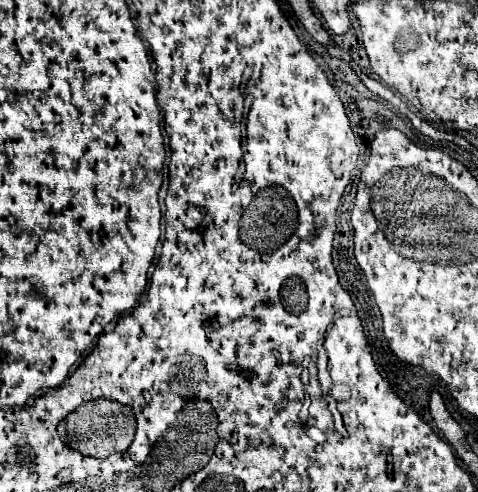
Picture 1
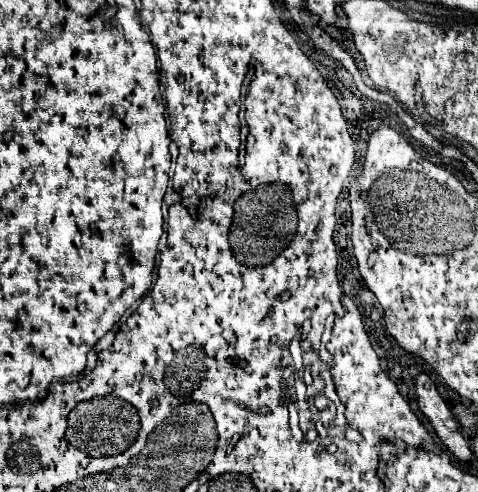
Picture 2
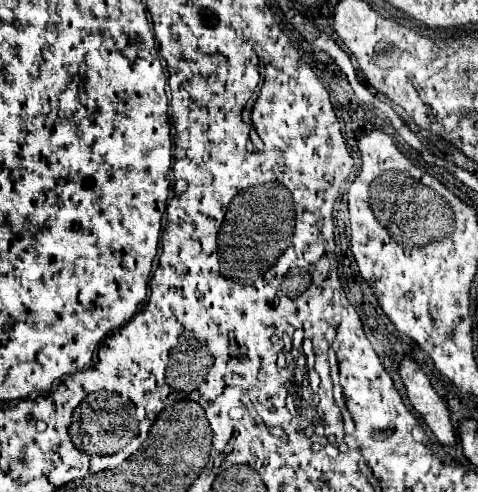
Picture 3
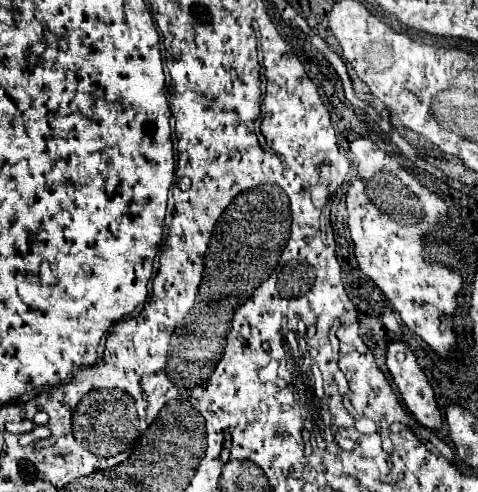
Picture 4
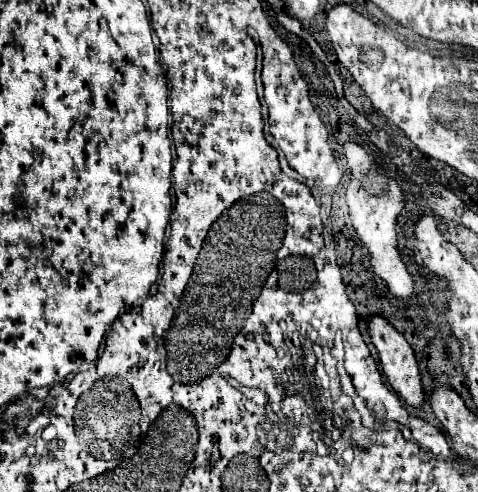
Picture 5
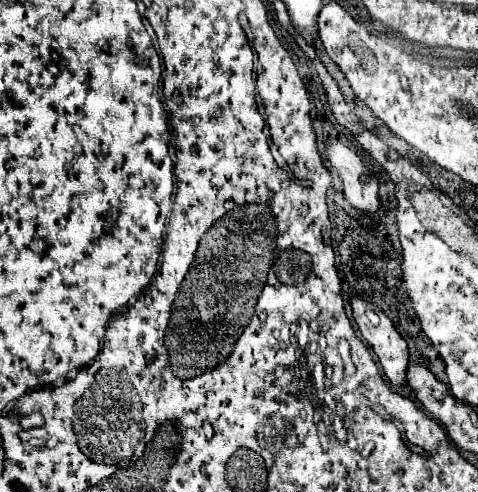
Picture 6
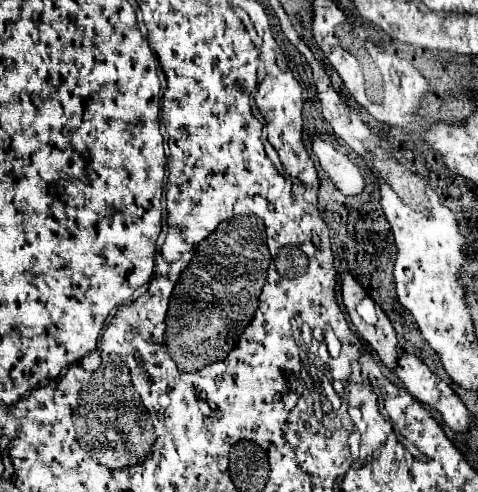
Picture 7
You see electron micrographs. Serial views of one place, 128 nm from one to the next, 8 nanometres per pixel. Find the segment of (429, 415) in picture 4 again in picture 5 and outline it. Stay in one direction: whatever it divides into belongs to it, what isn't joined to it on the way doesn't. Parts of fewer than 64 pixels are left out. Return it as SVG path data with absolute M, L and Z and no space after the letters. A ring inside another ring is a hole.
M372 316L370 318L370 324L368 324L368 330L370 330L370 340L372 344L376 346L378 354L380 354L380 362L382 362L382 370L390 382L390 386L398 392L398 396L412 408L420 410L422 404L424 404L424 398L426 398L426 392L424 392L424 386L422 386L422 376L420 376L420 370L418 370L418 362L416 362L416 356L414 356L414 350L412 346L406 342L406 338L396 332L394 326L388 324L388 320L384 320L382 316Z

